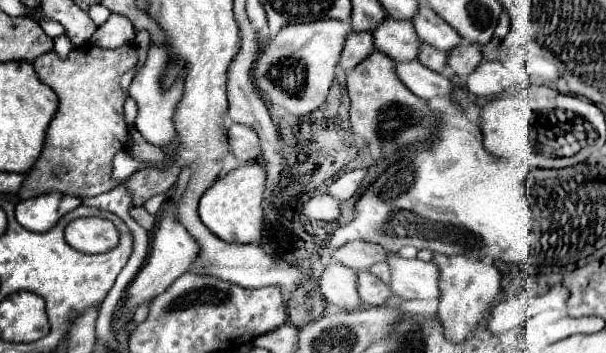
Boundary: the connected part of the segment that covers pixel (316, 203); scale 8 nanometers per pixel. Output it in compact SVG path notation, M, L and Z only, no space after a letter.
M315 193L309 201L303 203L303 213L309 219L323 219L323 221L337 221L341 215L341 205L337 199L325 193Z

